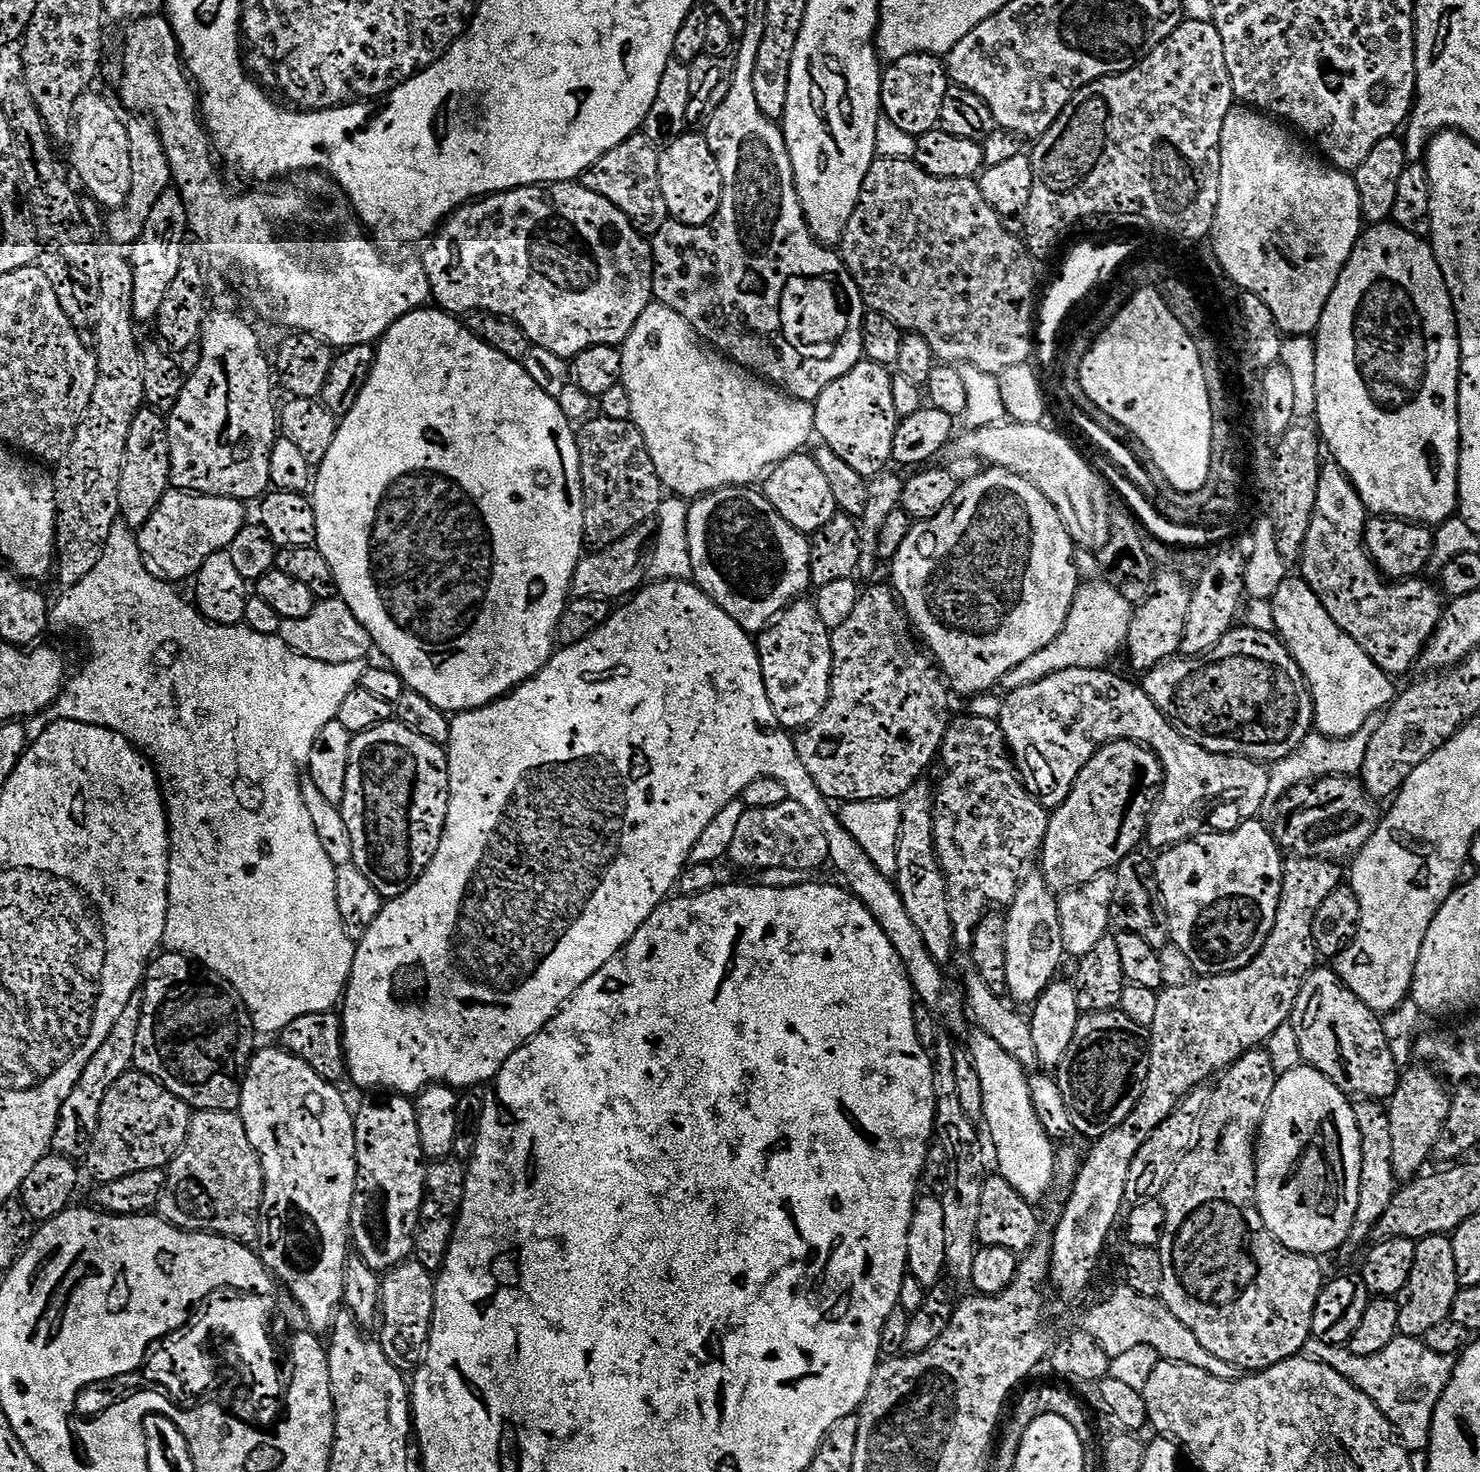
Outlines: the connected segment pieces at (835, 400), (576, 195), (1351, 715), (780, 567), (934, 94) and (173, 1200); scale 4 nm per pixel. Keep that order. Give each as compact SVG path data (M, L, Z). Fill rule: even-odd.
M865 359L855 364L842 378L830 382L815 400L816 432L832 447L833 457L845 460L860 476L873 478L894 460L898 448L898 395L893 388L894 376L882 364Z
M561 182L558 184L531 184L528 188L512 188L509 192L497 192L491 196L469 202L462 208L457 208L439 229L435 237L440 248L448 248L444 256L444 268L440 272L440 281L432 284L432 296L435 303L445 312L464 314L460 312L475 313L479 310L484 314L495 314L510 319L524 331L524 335L537 348L545 348L563 358L575 358L588 348L599 344L619 345L627 340L632 328L640 321L642 314L654 300L654 282L642 280L646 274L655 281L658 276L658 264L652 261L652 248L648 240L639 232L631 216L627 214L616 202L608 200L594 190L586 189L580 182Z
M1292 574L1284 579L1282 586L1272 595L1272 620L1281 641L1288 645L1288 651L1296 659L1296 665L1304 671L1314 705L1314 728L1321 736L1331 738L1352 738L1363 729L1372 715L1383 713L1397 695L1398 688L1392 685L1393 677L1385 672L1373 657L1368 655L1364 644L1360 645L1348 632L1336 625L1333 613L1326 607L1321 595L1311 588L1299 575Z
M755 487L719 488L717 492L705 492L695 497L687 512L687 540L692 551L695 583L712 597L715 604L722 606L726 614L739 620L749 634L763 633L784 609L801 599L807 588L813 587L812 540L792 525L768 501L763 491ZM724 576L728 576L732 584L724 584Z
M929 51L912 52L909 56L895 61L891 67L892 69L887 69L882 84L883 115L892 120L908 115L909 124L916 127L914 132L917 137L926 135L930 129L939 129L942 124L943 102L950 87L945 61Z
M197 1111L188 1129L188 1140L167 1165L158 1212L168 1223L186 1232L228 1236L252 1246L262 1236L265 1183L265 1161L250 1142L239 1111Z

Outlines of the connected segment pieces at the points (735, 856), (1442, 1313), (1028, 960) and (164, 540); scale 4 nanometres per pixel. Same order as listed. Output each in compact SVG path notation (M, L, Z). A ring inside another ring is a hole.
M787 800L774 807L745 808L727 859L733 860L740 868L816 868L823 860L825 862L829 859L827 836L822 826L818 826L818 822L810 818L806 806L802 806L796 800Z
M1425 1236L1416 1245L1414 1270L1406 1282L1400 1306L1400 1332L1405 1336L1419 1337L1434 1326L1449 1319L1456 1295L1460 1293L1458 1262L1454 1262L1452 1236Z
M1033 875L1025 879L1021 884L1015 900L1012 901L1008 912L1008 928L1004 932L1004 952L1008 956L1006 966L1006 989L1007 995L1012 995L1020 1004L1032 1006L1048 988L1048 985L1057 979L1056 971L1060 963L1066 960L1066 949L1064 946L1064 935L1062 934L1062 922L1060 921L1060 900L1058 896L1048 889L1048 884L1042 877Z
M169 490L153 510L153 516L138 532L140 549L147 563L163 579L181 582L187 576L188 579L195 577L210 554L231 549L246 523L244 508L245 505L235 496L209 494L199 490Z

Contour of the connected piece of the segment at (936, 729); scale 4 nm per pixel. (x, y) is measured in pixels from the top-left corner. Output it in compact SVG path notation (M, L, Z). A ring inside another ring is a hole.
M887 583L885 584L876 584L873 588L865 587L860 593L860 601L858 606L854 608L854 614L850 614L850 618L846 618L846 622L842 622L839 629L832 632L832 688L828 704L822 710L820 717L795 737L796 749L806 766L806 770L812 776L812 781L832 802L837 802L836 800L840 800L839 802L894 800L903 797L912 788L917 787L919 780L916 779L931 766L932 759L935 756L937 759L938 753L943 749L944 735L948 732L950 717L953 715L953 693L950 691L950 684L945 673L937 667L933 657L923 647L920 649L916 645L916 640L912 637L911 630L908 629L908 620L904 617L905 609L902 607L897 593Z

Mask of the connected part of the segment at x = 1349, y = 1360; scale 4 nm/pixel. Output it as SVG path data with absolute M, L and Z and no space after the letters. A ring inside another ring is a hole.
M1388 1343L1378 1354L1360 1356L1349 1349L1342 1348L1337 1352L1338 1361L1334 1367L1339 1370L1353 1385L1383 1410L1383 1414L1396 1429L1399 1438L1403 1441L1405 1448L1409 1450L1427 1449L1431 1443L1432 1418L1436 1407L1444 1396L1445 1388L1434 1388L1432 1384L1426 1386L1426 1378L1422 1378L1422 1384L1414 1384L1412 1378L1404 1378L1404 1370L1412 1370L1418 1364L1412 1362L1398 1362L1398 1356L1394 1354L1392 1360L1388 1360L1388 1350L1392 1350L1392 1343Z

